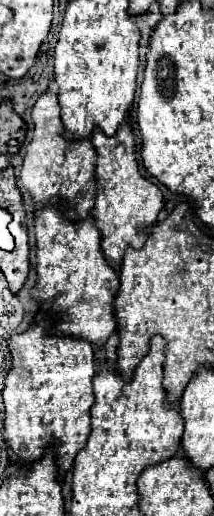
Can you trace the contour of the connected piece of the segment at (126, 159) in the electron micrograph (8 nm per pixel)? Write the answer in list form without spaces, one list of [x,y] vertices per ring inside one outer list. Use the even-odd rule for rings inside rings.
[[[122,125],[114,137],[106,137],[100,129],[92,135],[92,145],[98,153],[96,163],[96,203],[92,209],[94,223],[100,229],[102,253],[112,269],[120,269],[124,251],[128,247],[144,247],[146,237],[152,233],[152,225],[158,221],[162,209],[162,191],[142,177],[136,161],[136,143],[130,125]]]

